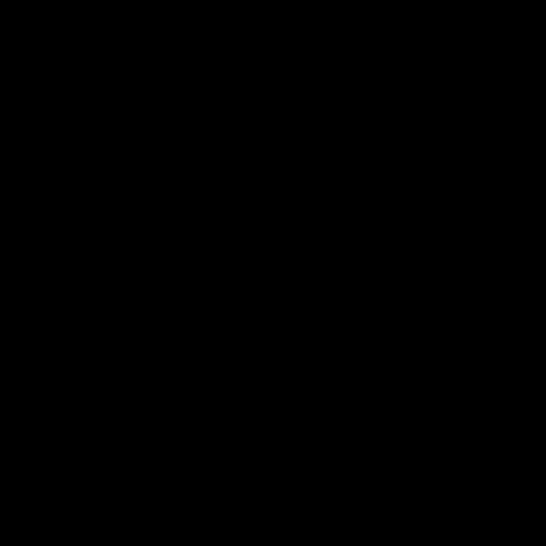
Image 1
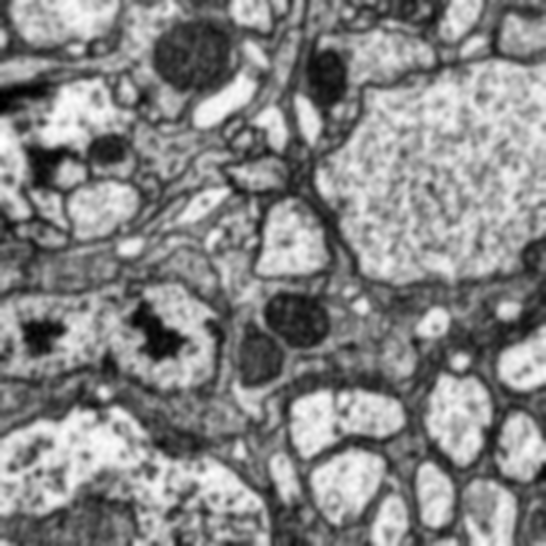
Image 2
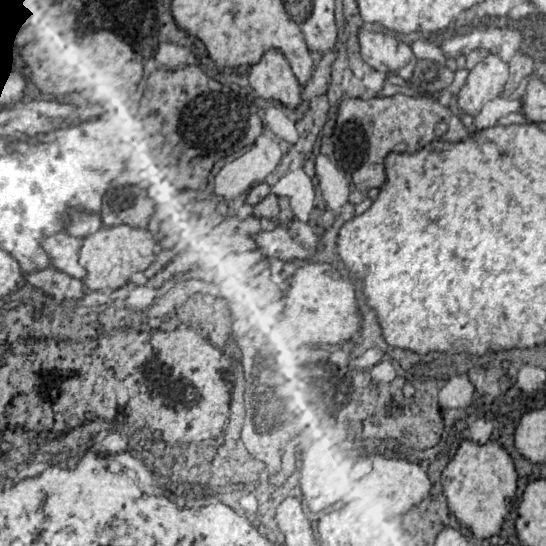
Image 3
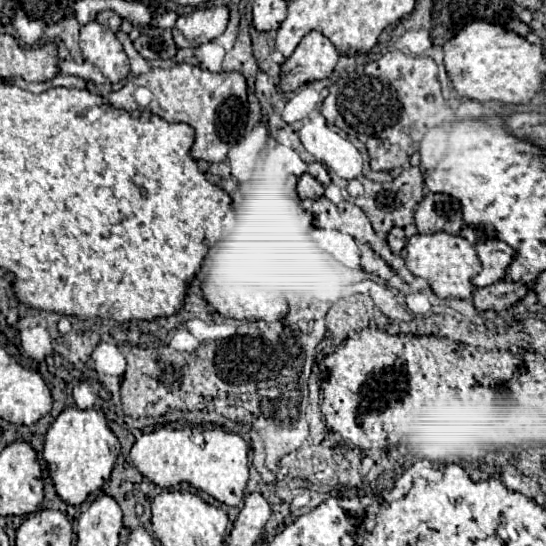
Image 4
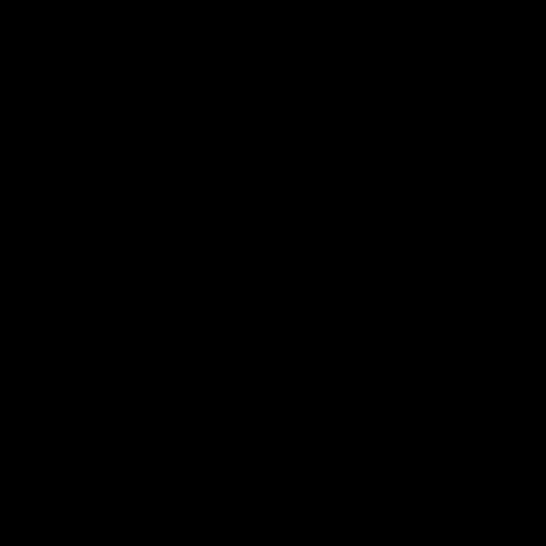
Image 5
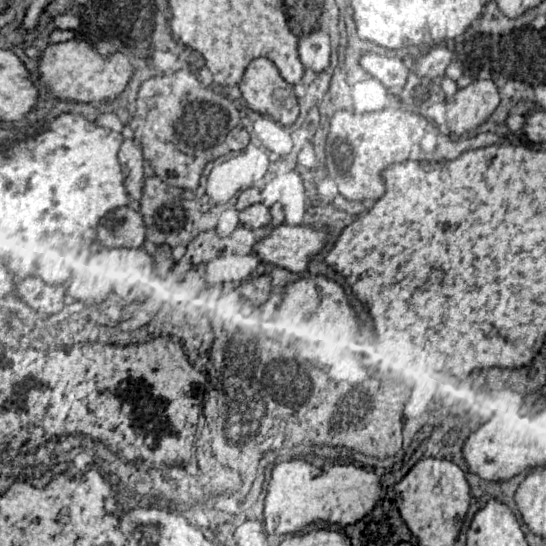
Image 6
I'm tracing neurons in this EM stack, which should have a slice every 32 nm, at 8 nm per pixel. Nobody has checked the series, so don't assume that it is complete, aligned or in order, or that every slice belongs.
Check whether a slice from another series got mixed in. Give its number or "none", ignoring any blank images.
none

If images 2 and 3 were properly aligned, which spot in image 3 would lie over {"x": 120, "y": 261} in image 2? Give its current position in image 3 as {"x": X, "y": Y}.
{"x": 130, "y": 308}

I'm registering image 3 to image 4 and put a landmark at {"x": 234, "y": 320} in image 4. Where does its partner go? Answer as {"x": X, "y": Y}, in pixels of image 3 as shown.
{"x": 334, "y": 347}

